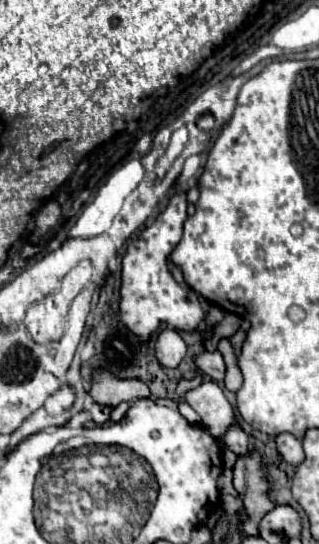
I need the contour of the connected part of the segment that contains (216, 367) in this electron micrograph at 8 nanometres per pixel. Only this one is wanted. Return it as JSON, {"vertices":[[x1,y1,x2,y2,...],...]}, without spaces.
{"vertices":[[201,351,201,353,197,353,193,357,193,361,195,361,197,369,201,369,207,377,211,377,215,381,223,381,223,377,225,377,225,363,223,363,223,357,221,357,219,351,213,351,213,353]]}

